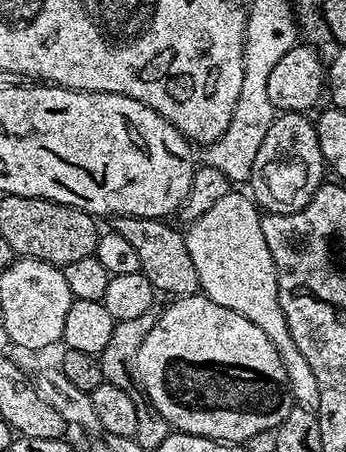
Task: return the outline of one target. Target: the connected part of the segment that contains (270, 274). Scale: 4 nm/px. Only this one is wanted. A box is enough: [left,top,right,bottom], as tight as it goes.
[185,191,321,411]

